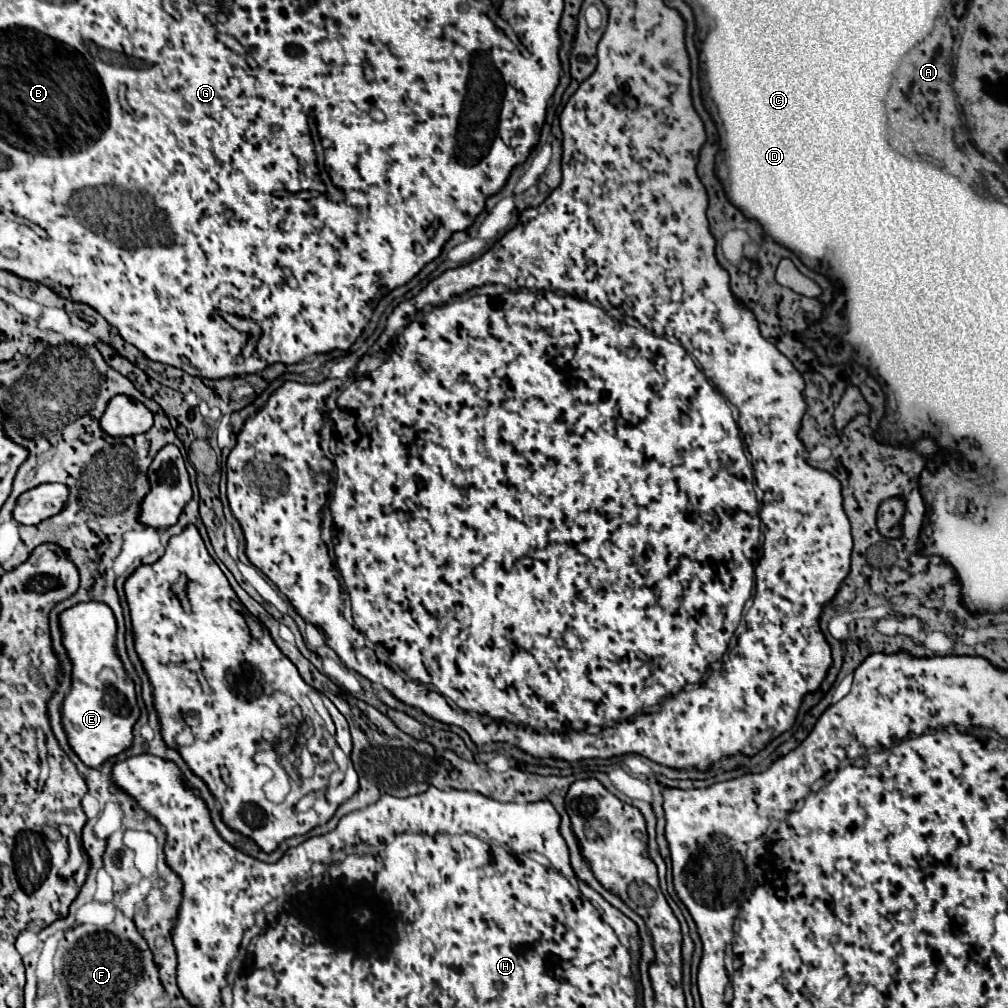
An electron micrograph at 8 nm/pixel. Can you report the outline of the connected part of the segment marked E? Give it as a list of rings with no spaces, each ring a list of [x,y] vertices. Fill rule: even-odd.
[[[88,601],[88,603],[78,603],[72,609],[66,609],[60,615],[60,625],[62,625],[62,635],[64,635],[64,647],[74,663],[74,673],[72,673],[72,691],[66,695],[64,705],[62,705],[62,723],[68,735],[68,743],[74,749],[74,753],[82,759],[84,765],[98,769],[102,767],[108,759],[120,755],[128,747],[132,747],[132,729],[134,723],[140,719],[140,707],[136,701],[136,691],[134,691],[134,681],[126,673],[118,653],[116,653],[116,619],[114,613],[108,605],[98,603],[98,601]],[[104,669],[110,669],[114,673],[114,679],[110,681],[110,687],[106,689],[106,679],[102,677]]]

